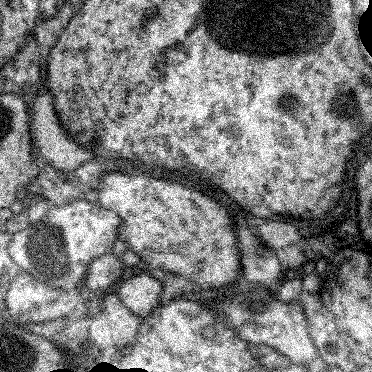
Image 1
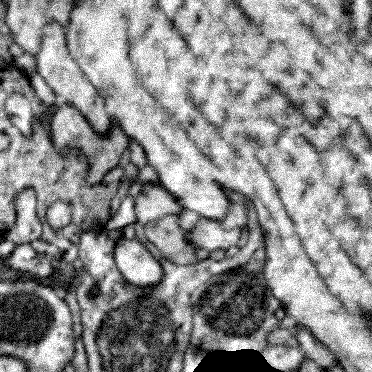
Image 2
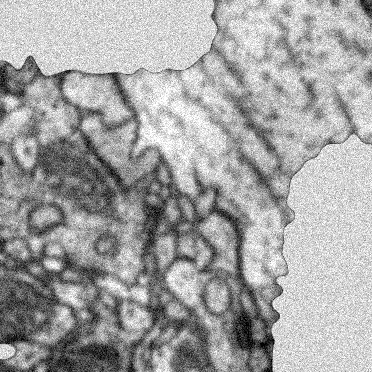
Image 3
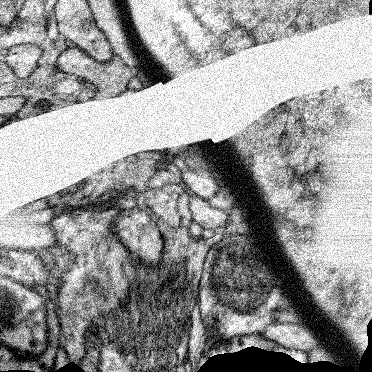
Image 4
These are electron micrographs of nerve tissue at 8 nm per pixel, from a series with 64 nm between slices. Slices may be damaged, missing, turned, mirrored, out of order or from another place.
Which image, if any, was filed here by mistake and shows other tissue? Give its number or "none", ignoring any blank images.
1

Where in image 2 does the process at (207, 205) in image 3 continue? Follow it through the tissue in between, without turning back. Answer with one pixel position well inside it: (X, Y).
(238, 217)

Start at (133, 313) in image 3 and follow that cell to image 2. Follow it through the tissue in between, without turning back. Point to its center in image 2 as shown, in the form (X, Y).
(134, 263)

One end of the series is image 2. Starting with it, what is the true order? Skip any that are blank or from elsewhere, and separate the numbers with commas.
2, 4, 3

